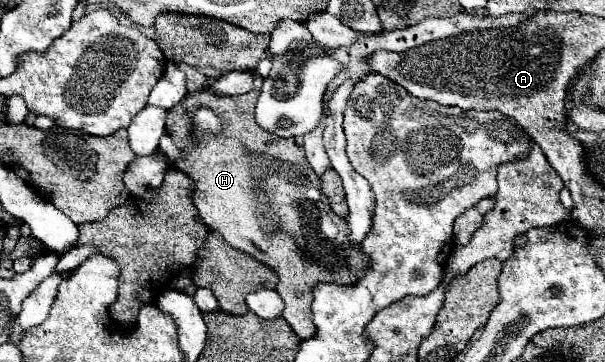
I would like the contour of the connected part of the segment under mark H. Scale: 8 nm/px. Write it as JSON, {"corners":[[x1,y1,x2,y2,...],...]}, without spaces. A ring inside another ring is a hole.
{"corners":[[253,72,253,78,255,80,251,92,243,96,215,96,207,90,189,92,175,108,167,110,167,134,179,144,179,148,183,148,183,158,175,160,175,166,193,180,191,198,207,228,219,232,233,248,251,254,253,258,277,272,277,290,285,302,283,318,299,338,311,338,315,332,309,310,313,298,311,286,315,286,317,282,335,282,345,286,355,284,357,278,363,274,367,256,363,256,359,244,355,246,347,240,347,222,329,208,327,196,323,196,321,186,317,184,317,174,307,164,303,148,297,146,293,138,279,138,257,126,253,110,259,98,263,78,259,72],[201,106,215,110,217,116,223,120,221,134,207,138,193,136,191,114]]}

